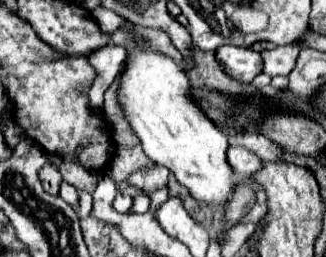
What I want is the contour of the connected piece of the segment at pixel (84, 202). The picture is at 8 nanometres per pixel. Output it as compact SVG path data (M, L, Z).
M82 191L79 194L79 218L85 218L90 215L92 209L92 194Z

